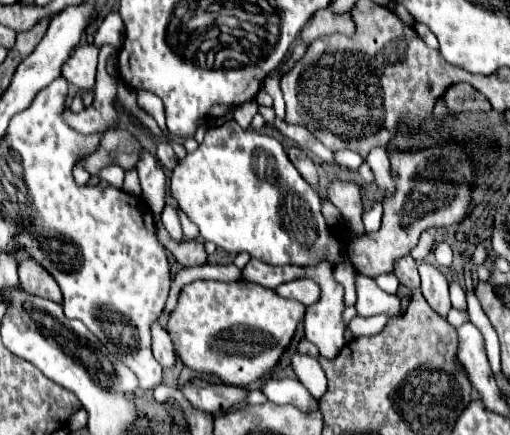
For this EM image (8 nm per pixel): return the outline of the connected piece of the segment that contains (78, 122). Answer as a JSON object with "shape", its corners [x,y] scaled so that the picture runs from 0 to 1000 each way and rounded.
{"shape":[[[220,106],[196,110],[196,143],[192,143],[192,175],[188,175],[188,207],[184,207],[180,244],[165,248],[161,257],[141,257],[137,248],[125,248],[122,257],[129,285],[157,308],[208,303],[231,285],[231,262],[220,244],[224,216],[227,216],[227,175],[216,175],[204,156],[208,133],[220,120],[227,120]]]}

